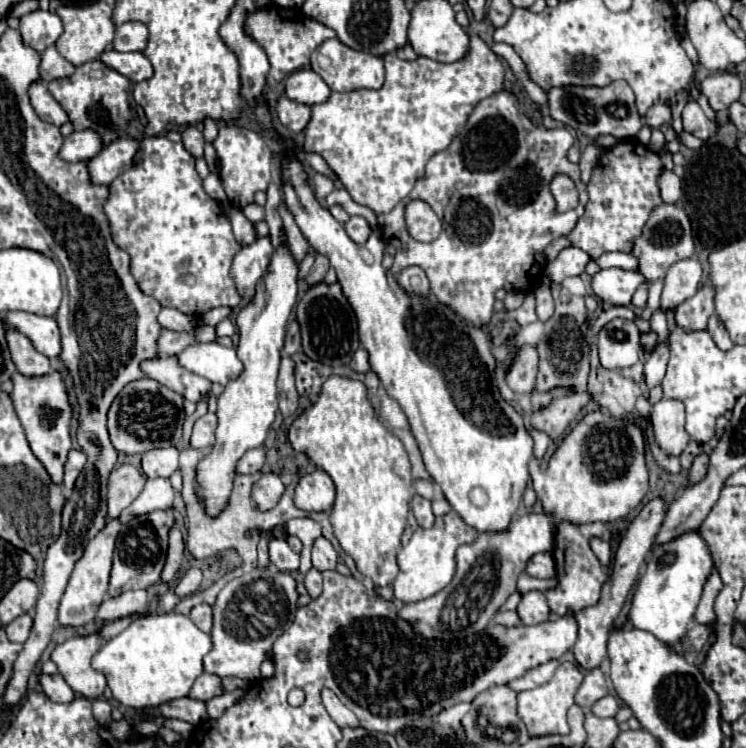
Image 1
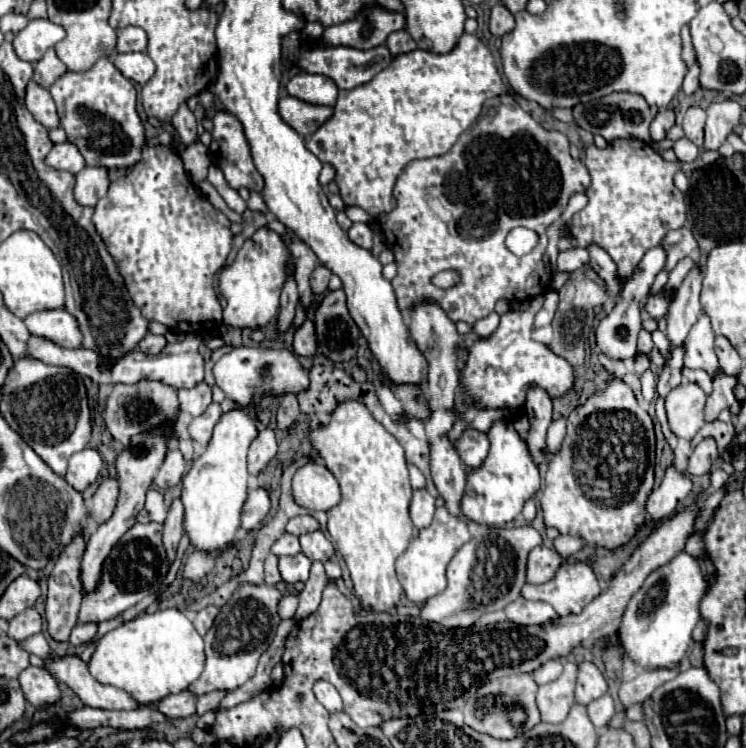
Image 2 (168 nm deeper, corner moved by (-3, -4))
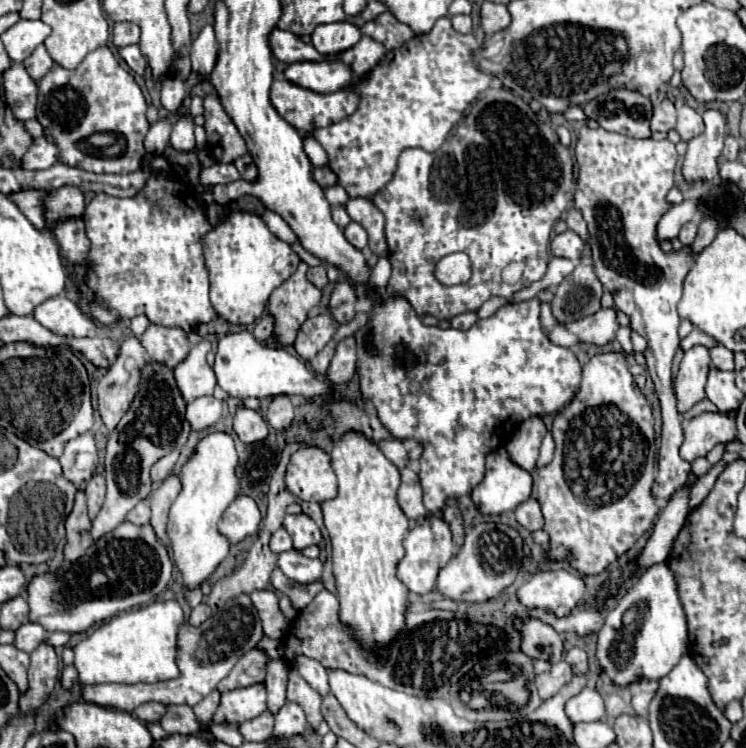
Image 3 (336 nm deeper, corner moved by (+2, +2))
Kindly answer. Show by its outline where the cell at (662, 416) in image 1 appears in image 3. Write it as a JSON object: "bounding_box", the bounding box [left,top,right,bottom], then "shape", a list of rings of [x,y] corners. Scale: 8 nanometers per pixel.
{"bounding_box":[675,345,711,415],"shape":[[[695,345],[685,351],[685,357],[679,365],[679,373],[675,377],[675,397],[677,397],[677,411],[685,415],[695,403],[705,399],[705,381],[707,369],[711,365],[709,349],[703,345]]]}

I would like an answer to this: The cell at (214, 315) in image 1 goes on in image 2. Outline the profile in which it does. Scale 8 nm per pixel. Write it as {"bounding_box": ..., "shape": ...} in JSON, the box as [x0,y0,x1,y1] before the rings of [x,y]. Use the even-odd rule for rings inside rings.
{"bounding_box":[218,227,294,329],"shape":[[[262,227],[252,237],[248,237],[240,247],[234,263],[226,265],[218,275],[218,289],[228,303],[224,309],[224,325],[254,329],[270,323],[278,315],[284,279],[288,279],[288,275],[294,273],[292,265],[294,263],[290,249],[282,241],[282,237],[272,229]],[[286,267],[292,267],[292,271],[288,271]]]}

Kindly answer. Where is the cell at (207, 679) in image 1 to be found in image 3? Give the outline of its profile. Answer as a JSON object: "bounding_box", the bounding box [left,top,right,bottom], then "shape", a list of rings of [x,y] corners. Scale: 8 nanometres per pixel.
{"bounding_box":[135,703,167,723],"shape":[[[143,703],[143,705],[139,705],[139,709],[135,709],[135,715],[143,723],[159,721],[165,713],[167,713],[167,705],[163,705],[163,703]]]}

